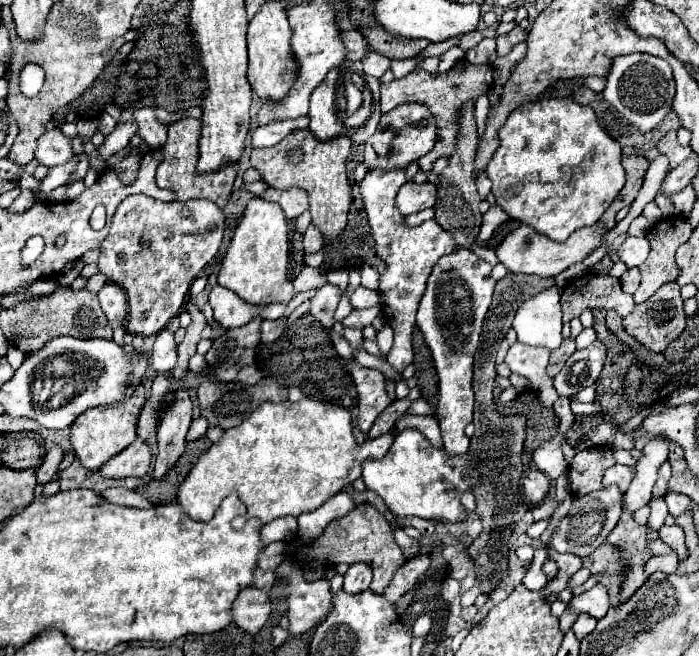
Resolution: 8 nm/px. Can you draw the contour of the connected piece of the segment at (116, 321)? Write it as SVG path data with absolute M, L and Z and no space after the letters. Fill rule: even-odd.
M104 284L98 292L98 300L100 306L108 318L110 328L114 330L114 342L122 344L124 334L126 334L126 318L128 318L128 308L126 308L126 294L122 292L122 288L118 288L116 284Z

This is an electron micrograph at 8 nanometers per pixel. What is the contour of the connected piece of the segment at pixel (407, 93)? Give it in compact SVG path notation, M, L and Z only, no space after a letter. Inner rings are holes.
M466 60L458 62L454 68L450 68L444 74L438 74L438 76L430 76L424 70L414 70L400 80L392 80L388 86L386 84L380 86L380 108L382 108L382 112L390 112L392 108L396 108L404 102L418 102L418 104L424 104L432 112L432 116L436 120L438 140L436 140L434 148L418 160L418 166L422 170L430 170L430 166L436 158L448 156L450 152L454 152L454 140L456 140L456 132L458 132L456 130L456 112L462 106L462 102L476 100L480 94L488 92L490 84L492 84L492 68L490 66L476 66Z

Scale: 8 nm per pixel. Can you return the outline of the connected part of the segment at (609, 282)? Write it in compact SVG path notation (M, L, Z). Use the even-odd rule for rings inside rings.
M586 274L572 280L560 298L562 320L568 324L572 318L580 316L584 308L604 308L626 316L634 308L634 300L620 286L620 280L606 274Z

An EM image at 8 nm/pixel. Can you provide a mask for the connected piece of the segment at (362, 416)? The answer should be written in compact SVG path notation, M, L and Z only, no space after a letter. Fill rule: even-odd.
M356 360L346 362L346 368L350 370L358 390L358 428L360 432L368 432L376 416L390 404L386 394L386 378L380 370L362 368Z

